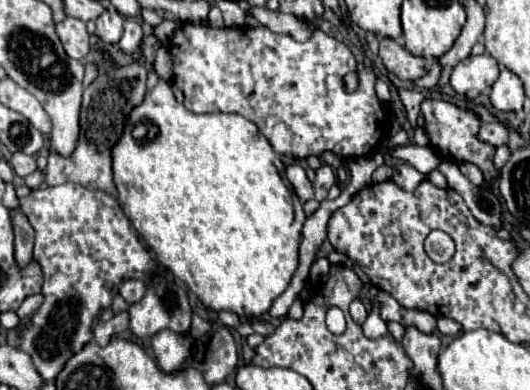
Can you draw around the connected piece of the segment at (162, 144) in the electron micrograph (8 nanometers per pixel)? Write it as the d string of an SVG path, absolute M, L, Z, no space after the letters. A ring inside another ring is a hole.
M159 78L157 86L151 92L147 92L143 104L133 108L129 122L123 130L123 136L113 148L113 174L115 174L115 186L119 190L119 202L123 204L123 212L135 226L137 234L147 242L147 246L155 254L155 260L163 268L167 268L175 278L183 280L189 286L189 290L193 290L207 308L211 308L215 312L229 310L241 318L243 316L261 316L261 314L267 314L273 300L287 290L287 286L293 278L293 272L299 266L301 228L295 226L295 210L293 210L295 200L293 200L293 194L285 180L285 164L277 158L277 154L273 152L267 138L257 130L257 126L251 120L247 120L239 114L221 114L221 112L193 114L175 100L169 84L163 78Z

